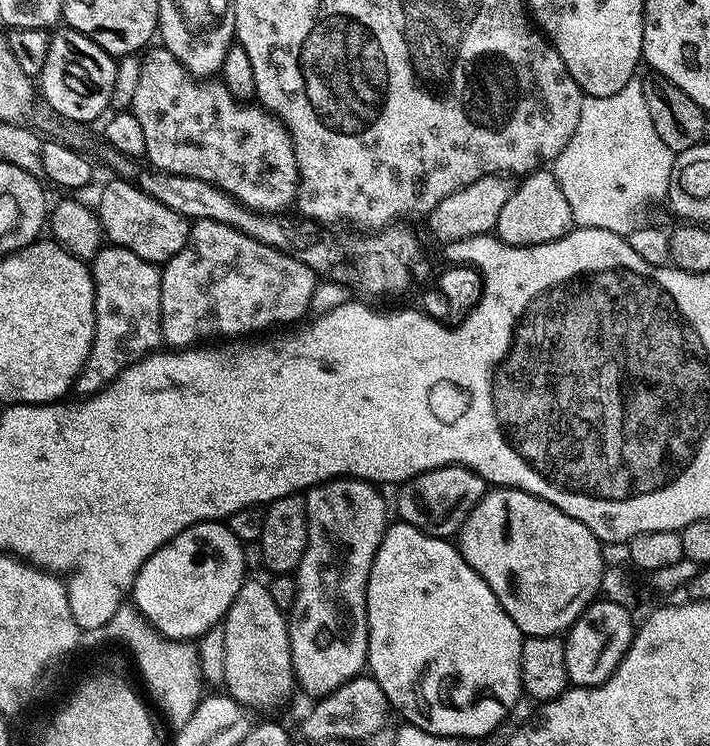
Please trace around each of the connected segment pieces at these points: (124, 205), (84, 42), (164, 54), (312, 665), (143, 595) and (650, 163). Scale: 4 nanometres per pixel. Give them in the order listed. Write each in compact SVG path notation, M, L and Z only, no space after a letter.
M112 180L101 190L98 203L100 224L105 237L115 247L130 250L138 254L138 258L157 266L163 265L187 246L190 221L188 217L170 210L170 206L162 206L162 202L149 196L143 188L132 184L124 180Z
M60 26L49 35L46 60L38 77L38 92L60 118L88 126L91 120L99 121L109 111L116 70L117 61L102 50L102 46L73 28Z
M162 46L149 47L139 57L139 62L138 84L134 89L130 111L142 125L142 135L146 137L146 160L152 163L149 165L153 169L175 176L202 178L202 182L210 182L235 196L241 204L259 212L280 214L287 204L295 201L298 177L292 140L275 116L260 106L241 106L223 82L201 82L189 76L180 65L180 60Z
M355 478L326 480L307 489L308 541L305 554L296 568L296 597L287 609L288 637L292 651L295 683L312 698L327 697L338 686L365 671L368 663L368 579L378 546L390 523L390 508L384 505L377 485Z
M205 522L191 524L182 530L168 544L163 544L145 562L130 589L131 599L140 613L150 621L164 636L172 640L195 641L195 636L208 632L219 625L234 602L238 590L244 585L246 569L244 566L244 544L234 534L230 534L227 523Z
M639 79L626 82L618 94L585 98L578 126L554 161L556 181L562 186L562 194L566 194L566 202L570 202L573 225L627 233L633 227L636 211L643 204L658 196L667 197L673 159L674 153L662 138L658 138L658 130L654 130L654 122L650 122L650 110L646 110L646 98Z

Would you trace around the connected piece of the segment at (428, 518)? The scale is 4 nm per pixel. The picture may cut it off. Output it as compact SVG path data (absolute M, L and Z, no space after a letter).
M447 464L445 468L431 468L429 472L419 472L419 474L417 474L416 476L410 477L409 480L403 481L403 483L401 483L399 487L395 489L396 508L394 504L394 512L395 512L395 515L396 515L396 512L398 515L400 515L400 516L397 516L399 523L409 524L410 526L414 526L417 530L419 530L419 532L426 533L427 536L439 536L441 538L452 538L452 537L455 537L457 533L459 533L460 527L462 527L462 525L464 524L464 519L468 517L468 514L470 510L473 508L473 506L475 506L477 502L480 501L482 497L484 497L485 491L486 491L486 481L484 481L484 479L480 477L478 473L472 471L472 469L470 468L464 467L463 464Z

